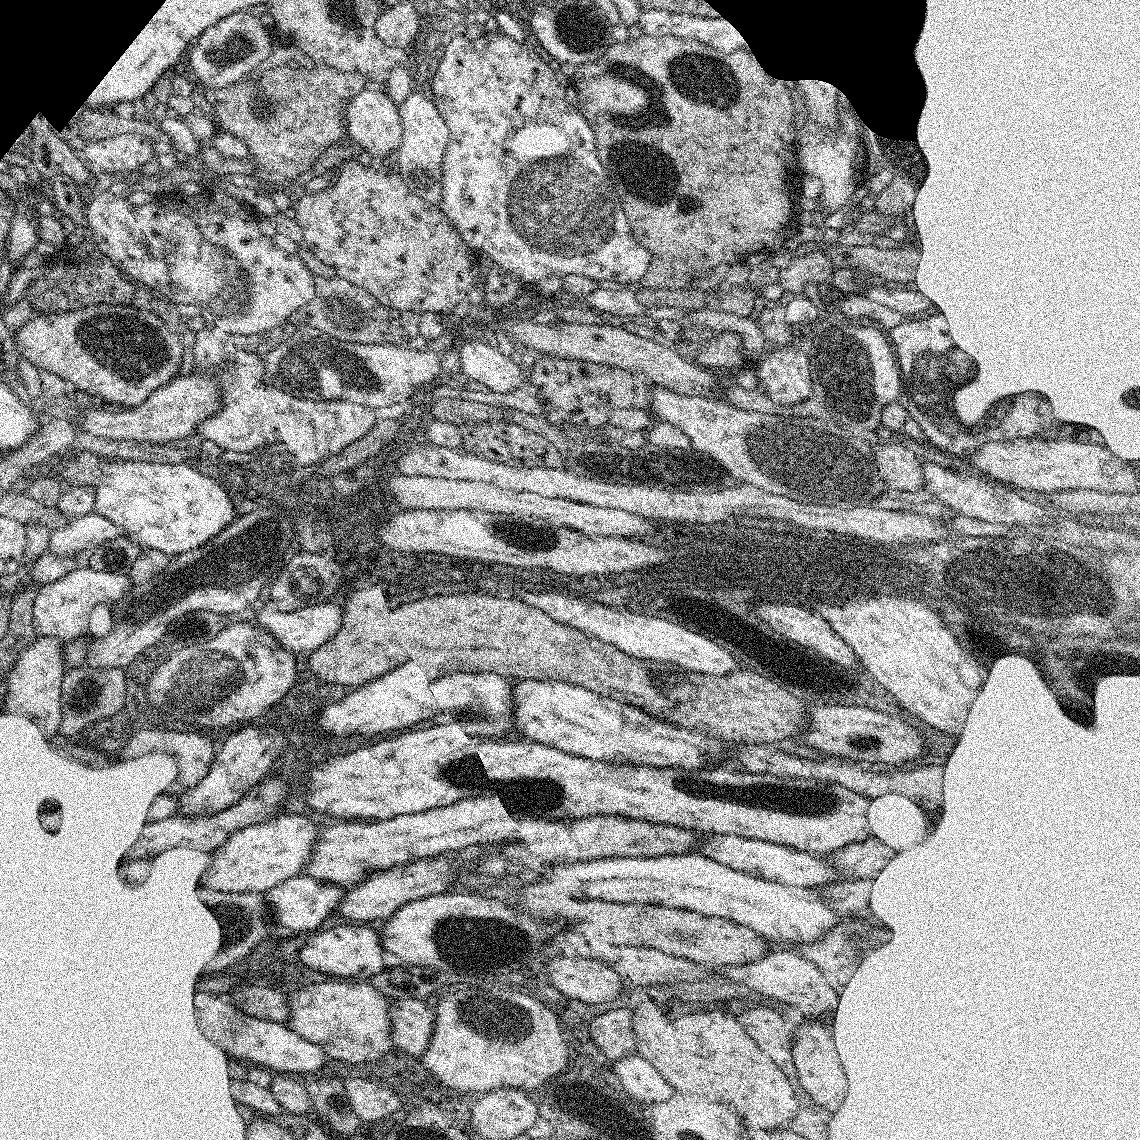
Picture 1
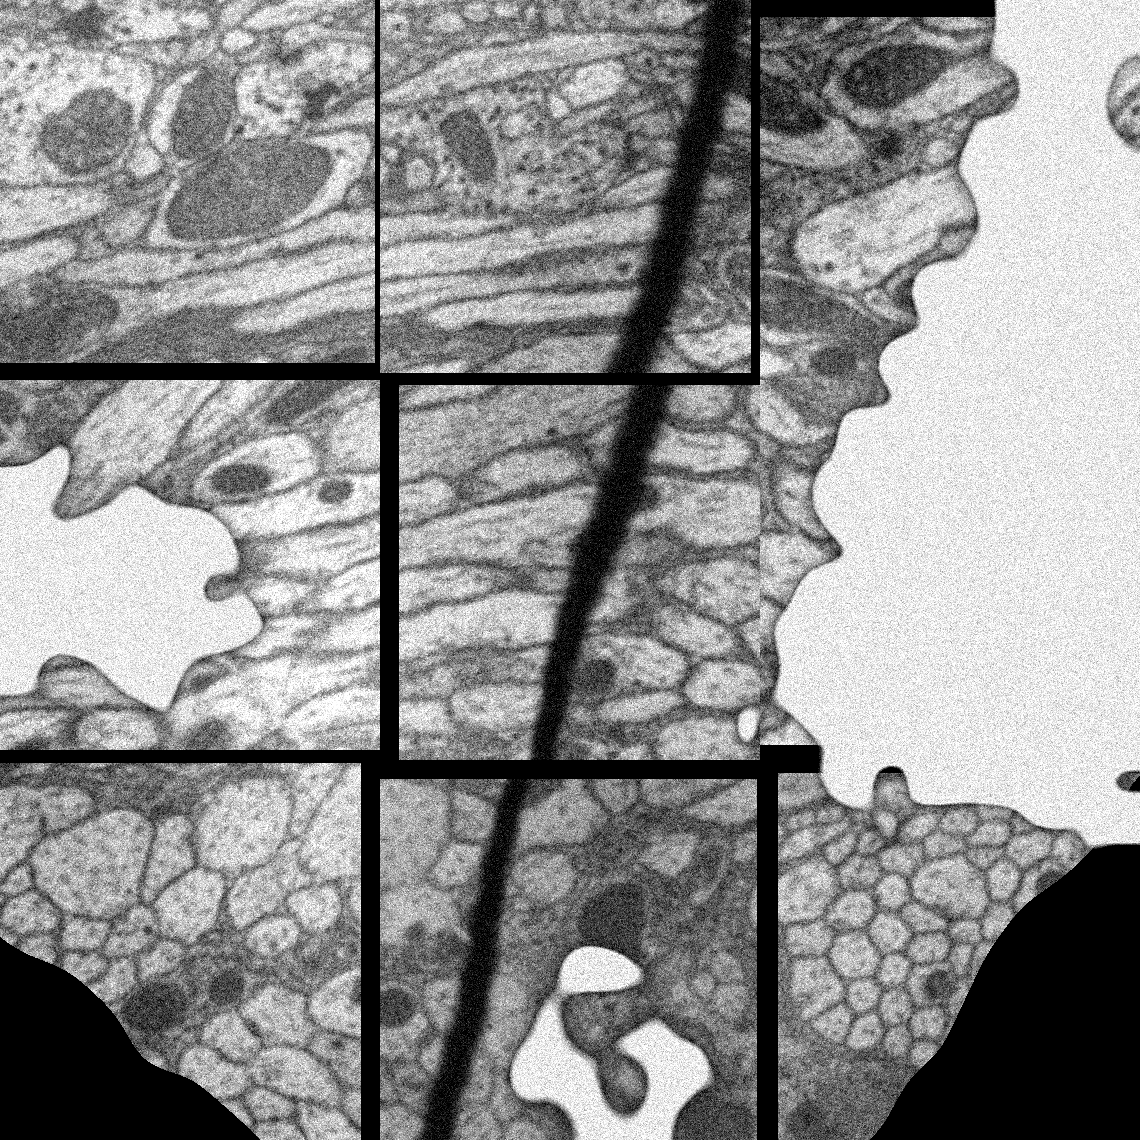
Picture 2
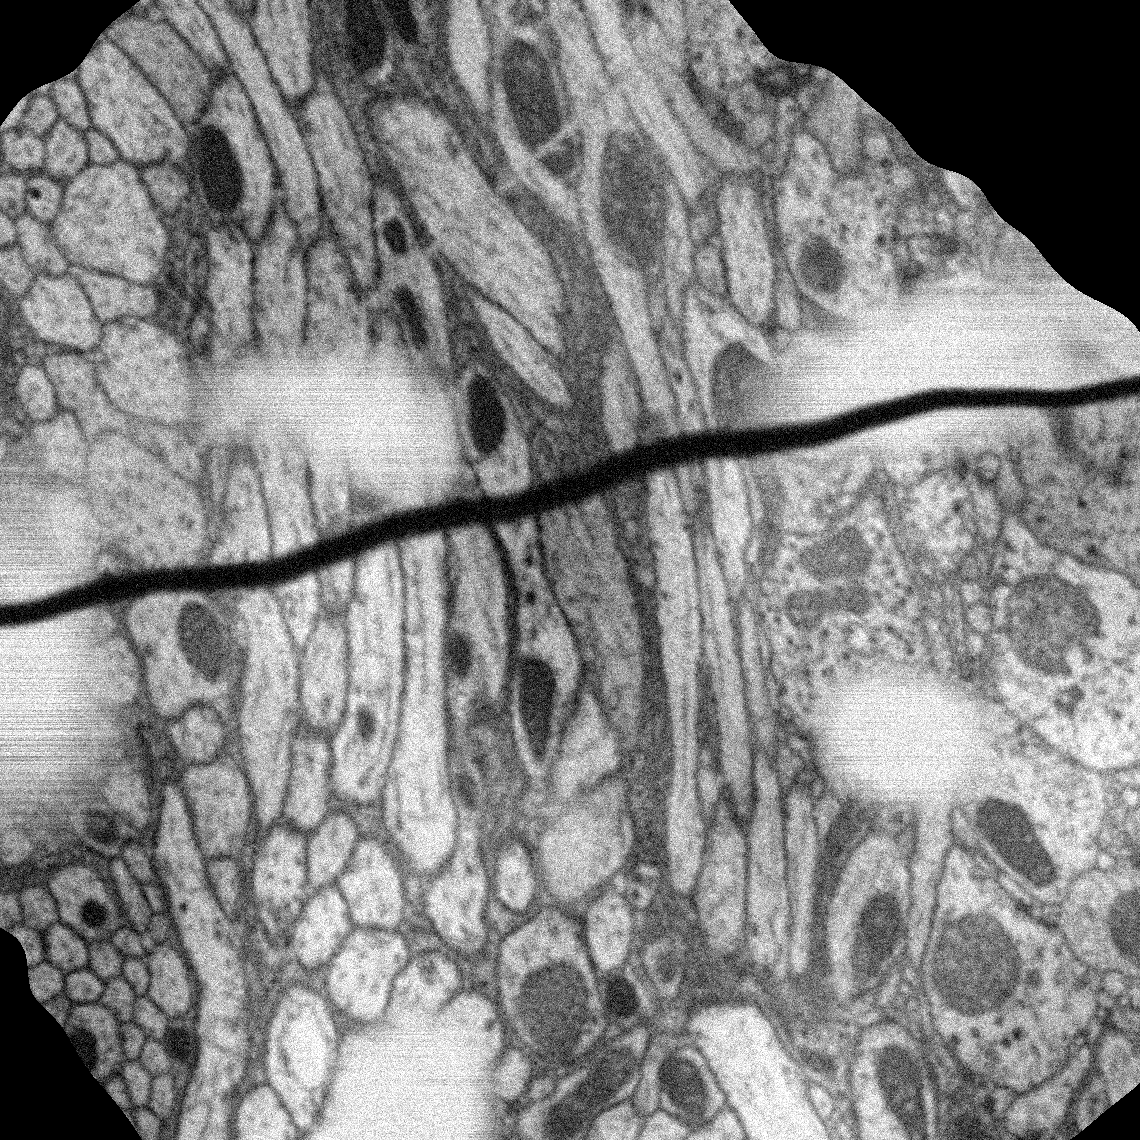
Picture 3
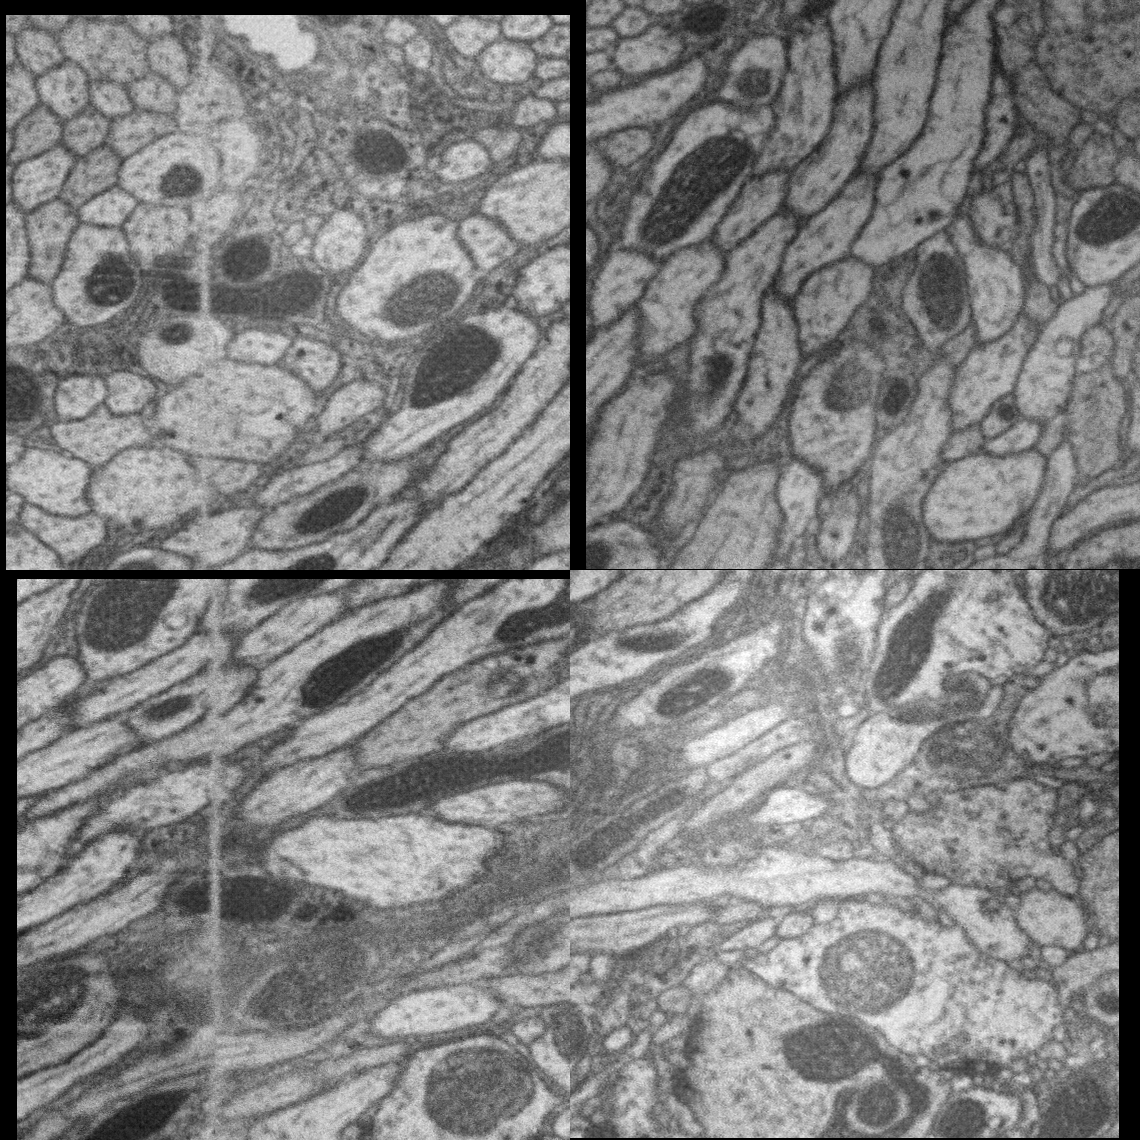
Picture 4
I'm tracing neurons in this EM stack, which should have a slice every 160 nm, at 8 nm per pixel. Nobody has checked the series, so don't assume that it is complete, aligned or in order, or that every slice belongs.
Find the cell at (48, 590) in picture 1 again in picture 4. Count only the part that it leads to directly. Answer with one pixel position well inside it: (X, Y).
(989, 374)

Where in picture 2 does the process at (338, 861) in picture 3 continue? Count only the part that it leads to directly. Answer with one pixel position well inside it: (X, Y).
(675, 624)

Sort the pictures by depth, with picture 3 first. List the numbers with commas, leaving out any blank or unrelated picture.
3, 2, 1, 4

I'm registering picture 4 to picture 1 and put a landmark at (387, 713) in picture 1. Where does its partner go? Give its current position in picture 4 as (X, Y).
(693, 460)

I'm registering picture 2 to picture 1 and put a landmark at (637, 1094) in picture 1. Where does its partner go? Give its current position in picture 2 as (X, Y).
(471, 879)

